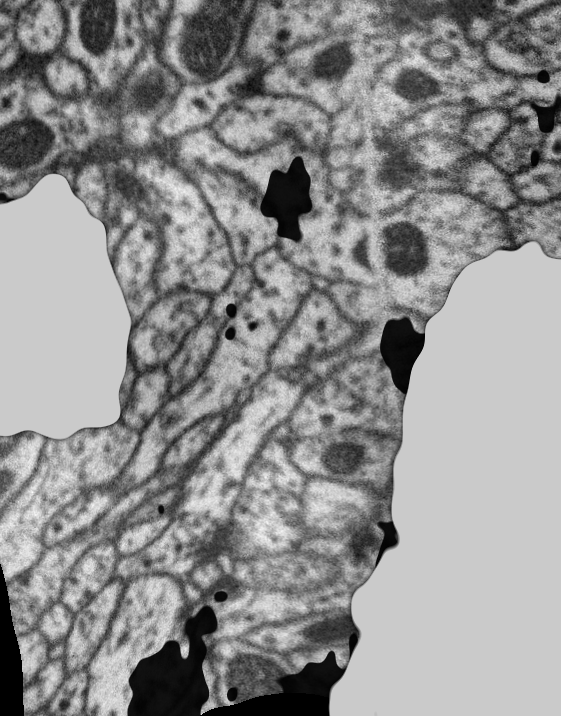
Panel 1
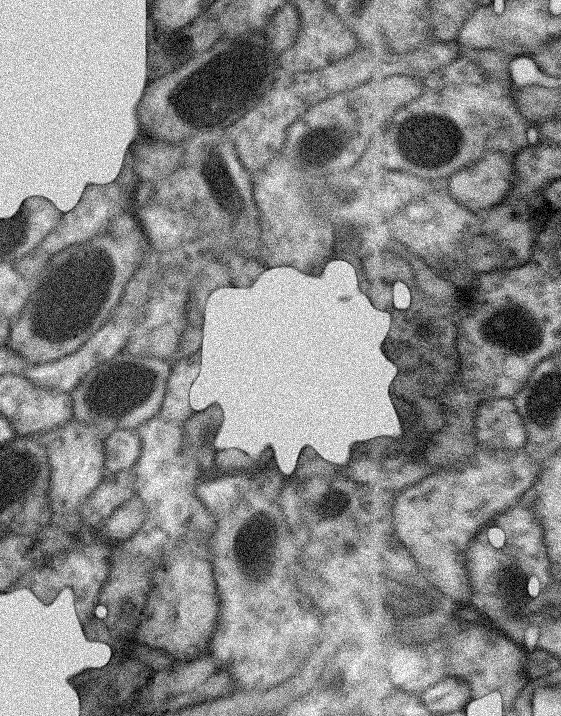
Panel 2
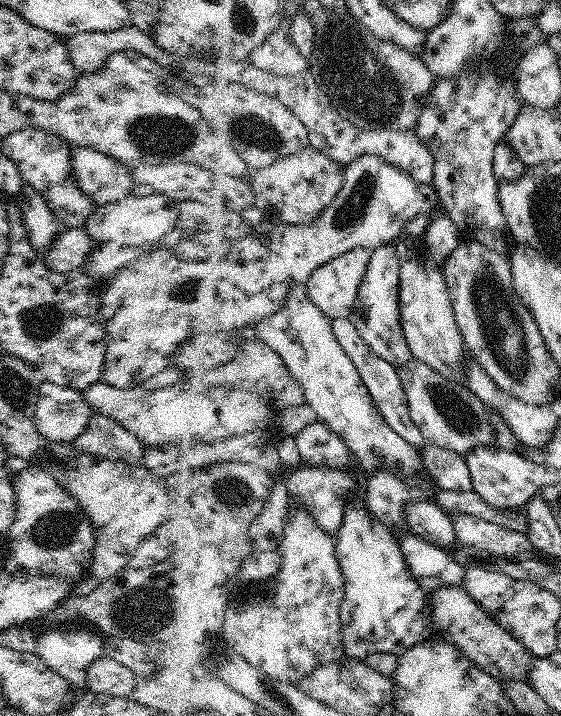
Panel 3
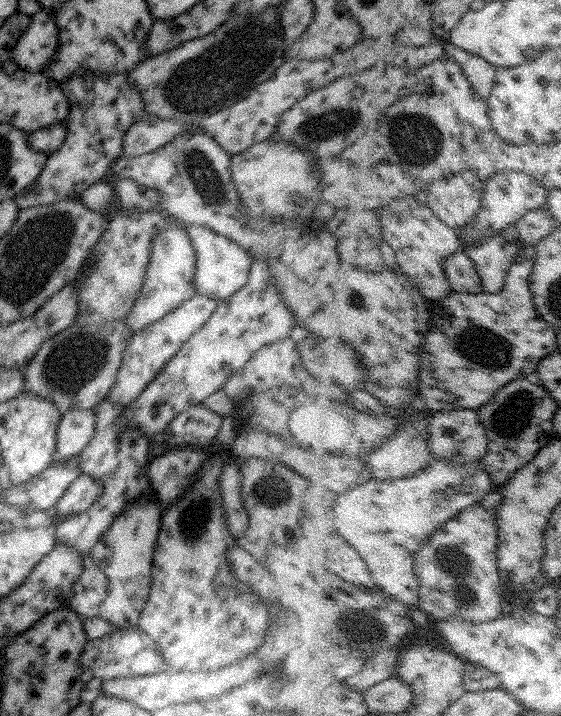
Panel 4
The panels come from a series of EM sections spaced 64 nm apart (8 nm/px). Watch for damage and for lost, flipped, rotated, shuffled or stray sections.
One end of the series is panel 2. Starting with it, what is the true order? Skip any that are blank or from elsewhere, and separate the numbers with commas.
2, 4, 3, 1

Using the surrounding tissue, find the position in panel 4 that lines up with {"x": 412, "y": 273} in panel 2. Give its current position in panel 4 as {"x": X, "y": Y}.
{"x": 383, "y": 267}

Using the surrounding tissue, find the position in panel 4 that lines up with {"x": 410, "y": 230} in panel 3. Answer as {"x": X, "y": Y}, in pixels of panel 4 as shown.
{"x": 139, "y": 200}

